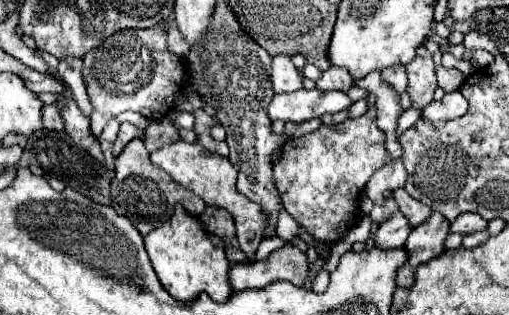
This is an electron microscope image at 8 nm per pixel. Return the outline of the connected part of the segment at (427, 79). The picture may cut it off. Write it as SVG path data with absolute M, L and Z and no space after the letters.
M424 45L416 49L416 57L406 65L408 75L408 93L412 97L412 105L418 109L424 109L436 91L436 75L434 75L434 63L432 55Z

